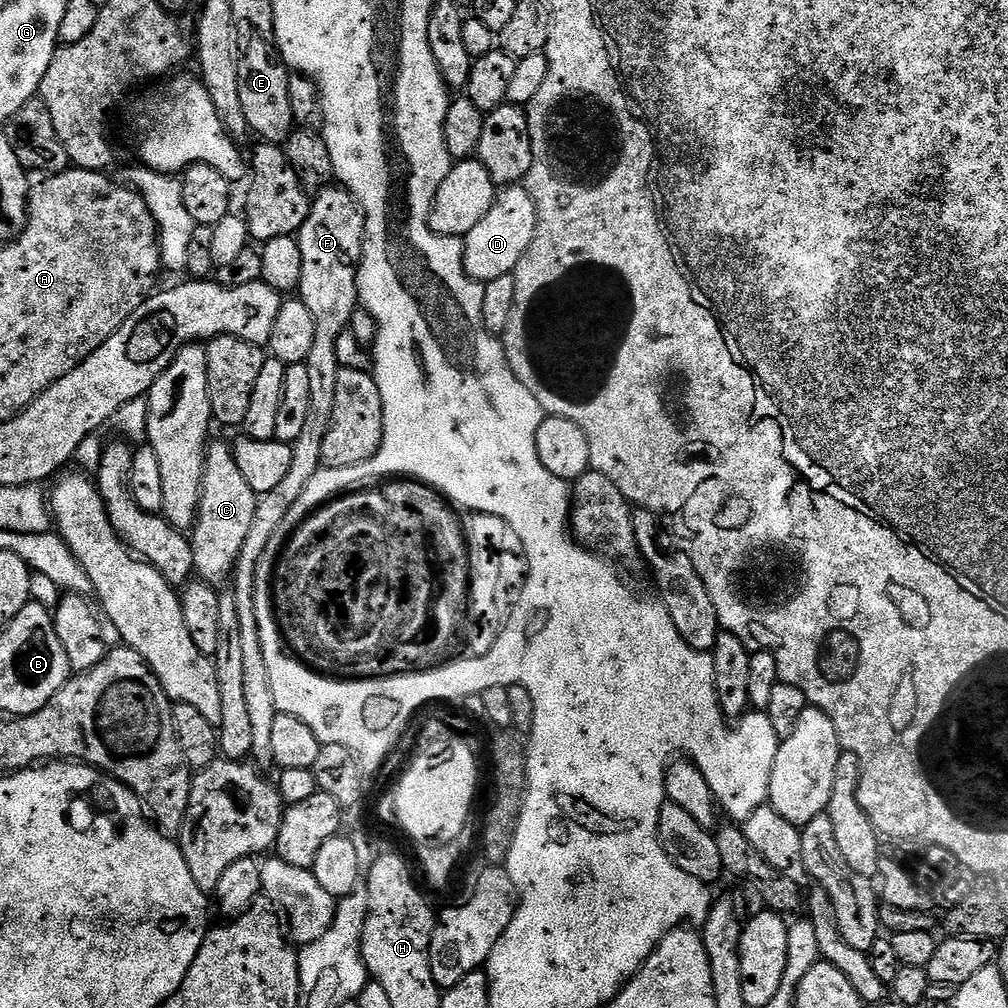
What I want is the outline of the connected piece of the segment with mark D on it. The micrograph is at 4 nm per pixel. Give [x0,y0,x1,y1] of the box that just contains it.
[462,186,536,285]

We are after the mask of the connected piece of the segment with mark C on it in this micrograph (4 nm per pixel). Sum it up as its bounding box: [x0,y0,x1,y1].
[190,443,257,586]

